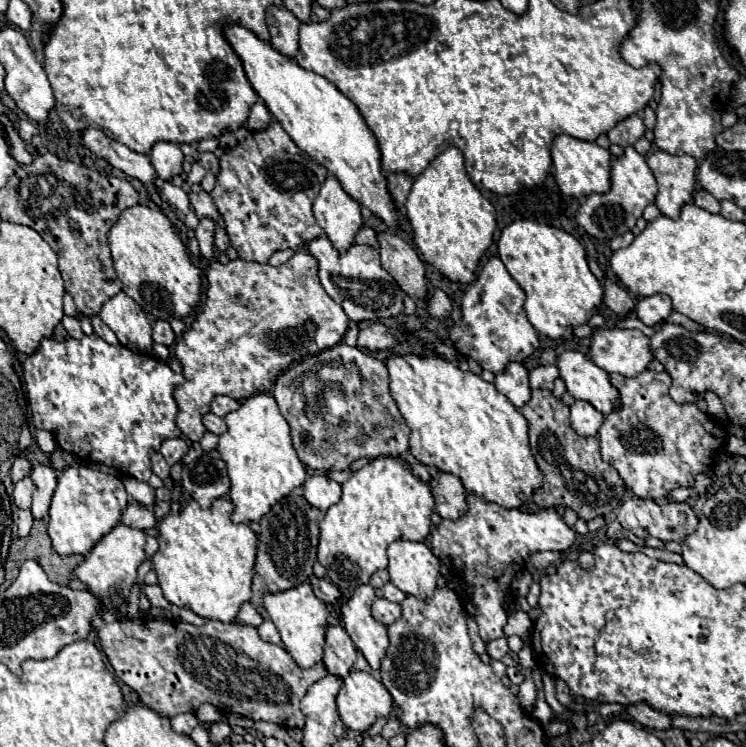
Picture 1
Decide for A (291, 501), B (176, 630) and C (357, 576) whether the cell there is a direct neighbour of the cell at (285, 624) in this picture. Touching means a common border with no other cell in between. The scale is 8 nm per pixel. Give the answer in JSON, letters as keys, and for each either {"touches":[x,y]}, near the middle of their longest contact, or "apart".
{"A":{"touches":[278,592]},"B":{"touches":[296,662]},"C":"apart"}

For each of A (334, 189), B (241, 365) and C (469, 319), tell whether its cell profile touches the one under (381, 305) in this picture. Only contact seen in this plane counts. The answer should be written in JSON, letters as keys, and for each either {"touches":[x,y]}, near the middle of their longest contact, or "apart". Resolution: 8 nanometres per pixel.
{"A":{"touches":[334,246]},"B":{"touches":[323,286]},"C":"apart"}

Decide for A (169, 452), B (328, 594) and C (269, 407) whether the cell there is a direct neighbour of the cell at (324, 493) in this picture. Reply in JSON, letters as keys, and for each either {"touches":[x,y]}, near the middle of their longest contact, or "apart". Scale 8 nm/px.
{"A":"apart","B":"apart","C":{"touches":[303,481]}}

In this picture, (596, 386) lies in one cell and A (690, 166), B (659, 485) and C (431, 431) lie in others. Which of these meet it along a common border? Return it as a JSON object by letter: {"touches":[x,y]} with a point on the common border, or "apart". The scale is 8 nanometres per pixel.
{"A":"apart","B":{"touches":[617,395]},"C":"apart"}

